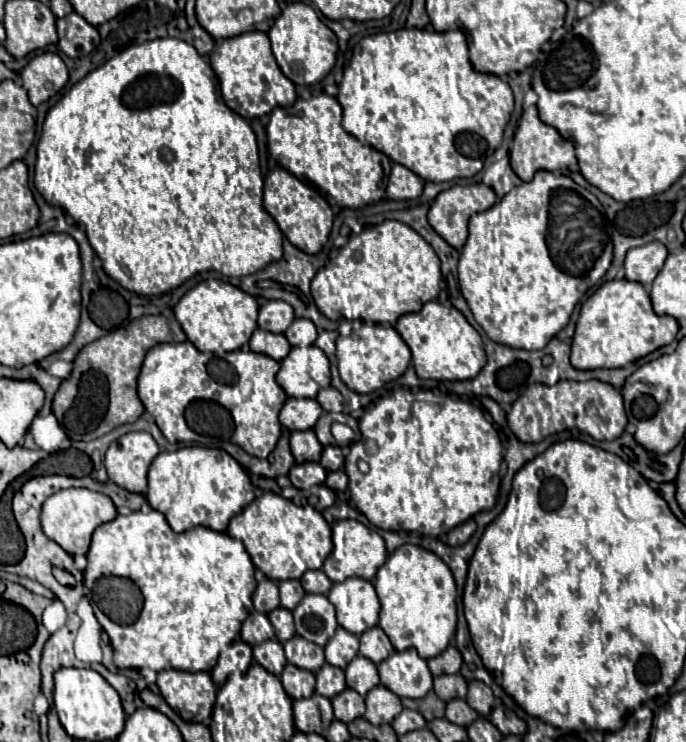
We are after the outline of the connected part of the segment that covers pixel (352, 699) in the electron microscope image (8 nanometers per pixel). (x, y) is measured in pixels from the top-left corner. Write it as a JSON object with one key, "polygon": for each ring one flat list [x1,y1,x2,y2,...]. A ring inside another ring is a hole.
{"polygon":[[348,687,332,699,332,707,334,707,334,717,338,721,350,723,354,717,364,715,364,697]]}

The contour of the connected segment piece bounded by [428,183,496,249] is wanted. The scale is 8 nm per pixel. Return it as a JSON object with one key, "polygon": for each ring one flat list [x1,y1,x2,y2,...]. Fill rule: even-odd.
{"polygon":[[472,183,472,185,454,185,446,191,442,191,436,201,432,203,430,211,428,211,428,223,434,227,434,231,454,249,462,249,462,245,466,243,468,237,468,219,472,213,478,211,486,211,488,207,492,207,496,203,496,193,484,185,484,183]]}

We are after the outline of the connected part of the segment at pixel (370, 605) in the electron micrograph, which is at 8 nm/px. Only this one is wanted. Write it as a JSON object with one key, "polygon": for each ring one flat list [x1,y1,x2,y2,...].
{"polygon":[[348,577,342,583,334,583,328,599,336,607,338,623,354,635,360,635,378,623,380,601,374,585,366,579]]}

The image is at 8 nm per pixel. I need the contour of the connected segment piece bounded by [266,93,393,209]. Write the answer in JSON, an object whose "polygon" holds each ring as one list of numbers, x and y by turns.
{"polygon":[[320,93,320,95,312,95,310,99,296,99,296,103,292,107,276,107,270,115,270,123,268,123,266,133,268,133,270,155,286,171,294,173,294,177,298,177,300,181,306,181,308,185,316,187,328,199,330,205,360,209,364,205,376,203,376,201,385,197,393,162,382,151,360,143,356,137,352,137,350,133,344,131,344,127,342,127,342,107,336,101,336,97]]}

